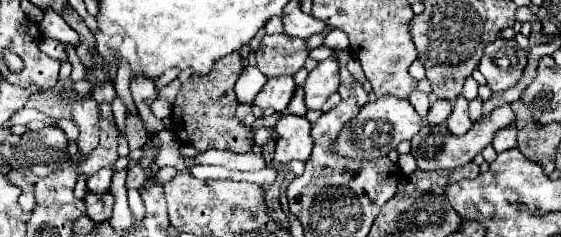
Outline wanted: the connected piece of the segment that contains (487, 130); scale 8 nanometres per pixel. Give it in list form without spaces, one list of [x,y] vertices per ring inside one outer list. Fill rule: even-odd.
[[[502,105],[498,109],[494,109],[490,115],[482,117],[480,121],[476,121],[472,125],[472,129],[462,135],[462,137],[456,137],[448,131],[446,125],[428,125],[428,127],[422,127],[414,137],[412,137],[412,155],[418,163],[418,169],[422,171],[434,171],[434,169],[456,169],[464,163],[470,163],[474,159],[476,153],[480,153],[486,145],[492,143],[492,135],[502,129],[502,127],[508,127],[514,123],[514,113],[510,109],[510,105]]]

